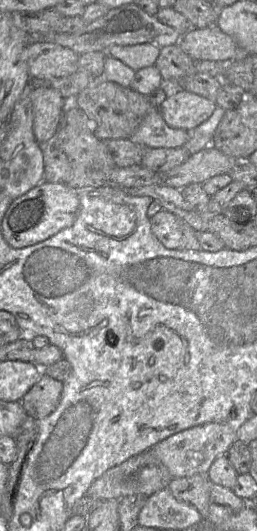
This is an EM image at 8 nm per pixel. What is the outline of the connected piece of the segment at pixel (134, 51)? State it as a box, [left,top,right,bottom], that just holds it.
[104,43,160,72]

